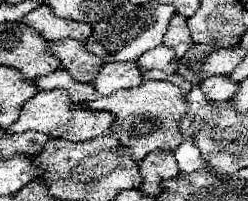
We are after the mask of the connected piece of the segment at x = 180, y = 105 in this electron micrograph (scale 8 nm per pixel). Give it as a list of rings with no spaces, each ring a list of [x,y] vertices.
[[[168,80],[158,82],[144,82],[136,88],[114,92],[108,98],[98,98],[88,102],[86,108],[90,110],[106,110],[114,116],[110,134],[118,140],[120,146],[132,150],[132,160],[140,162],[148,152],[154,150],[174,150],[184,140],[178,122],[188,112],[188,104],[184,102],[184,92]]]

